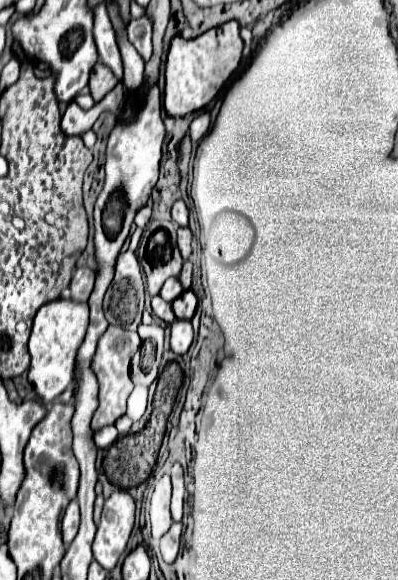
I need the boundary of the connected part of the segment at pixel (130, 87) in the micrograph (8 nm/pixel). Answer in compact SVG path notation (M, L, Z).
M110 17L110 21L114 23L114 31L116 31L116 37L118 37L118 47L120 47L120 53L122 53L122 63L124 63L124 87L126 87L126 93L134 93L140 85L142 85L142 75L144 75L144 63L142 63L142 57L134 51L134 45L128 41L126 37L126 29L124 29L124 23L120 21L120 17Z

